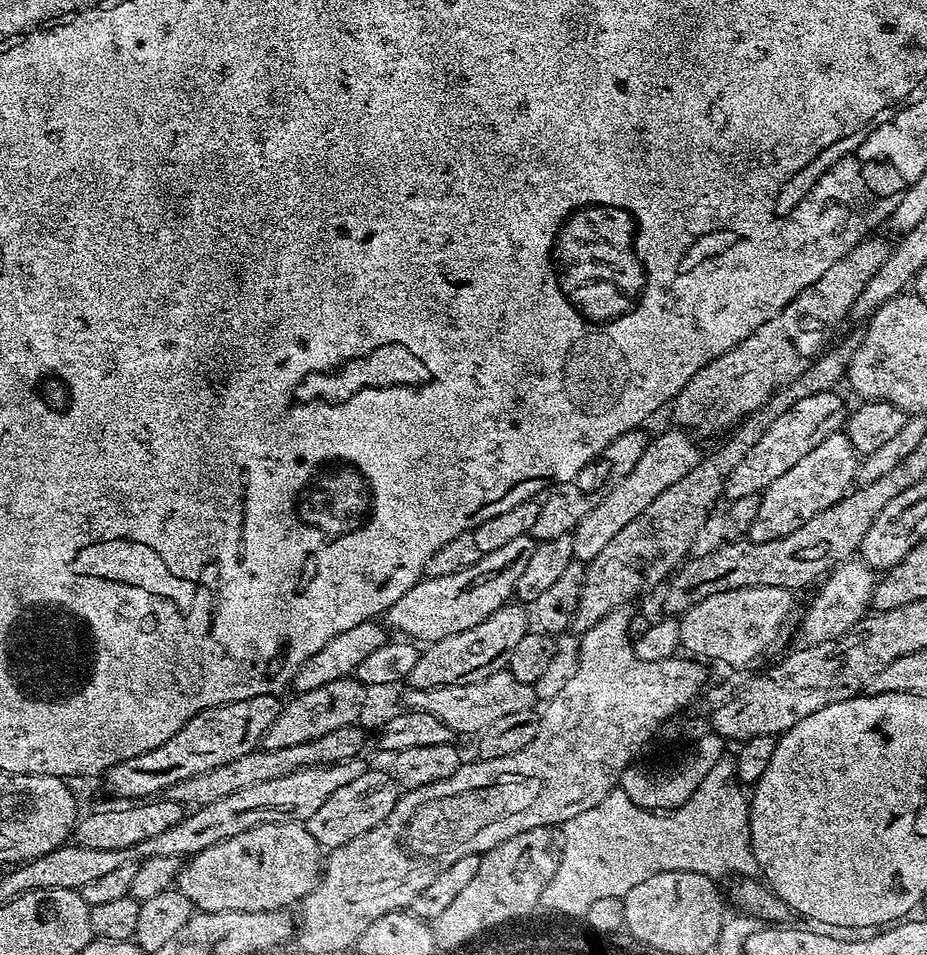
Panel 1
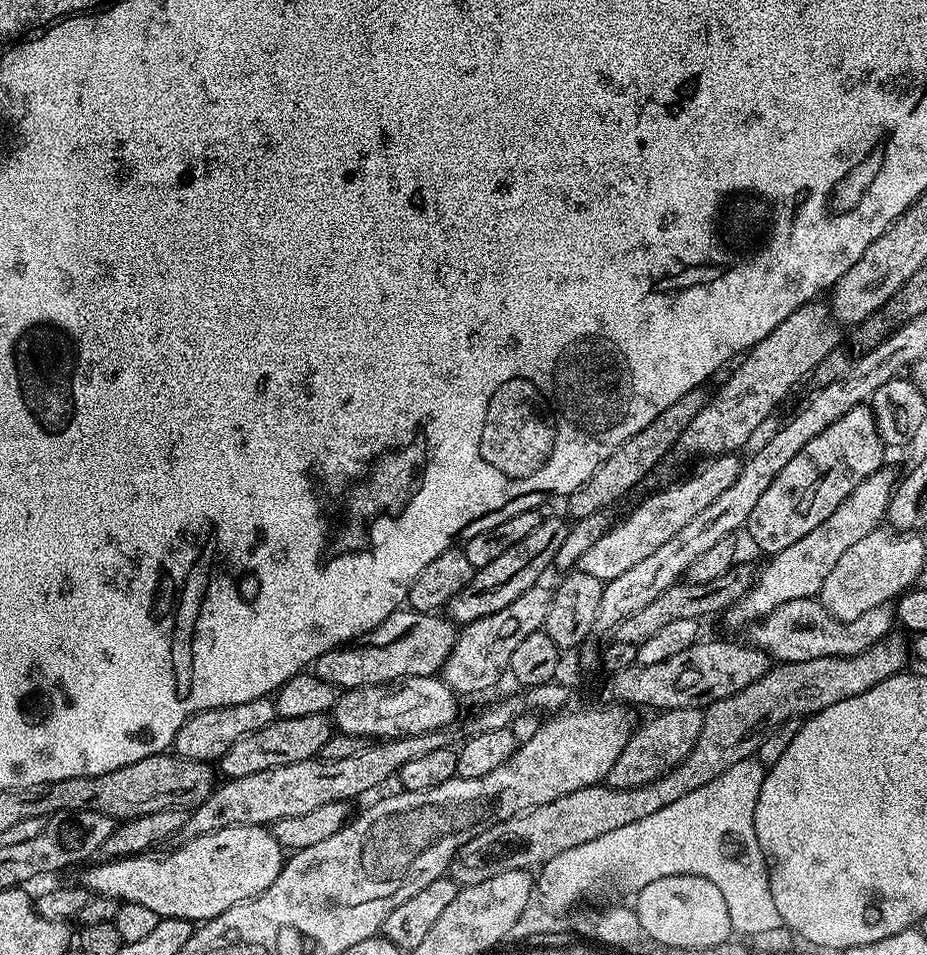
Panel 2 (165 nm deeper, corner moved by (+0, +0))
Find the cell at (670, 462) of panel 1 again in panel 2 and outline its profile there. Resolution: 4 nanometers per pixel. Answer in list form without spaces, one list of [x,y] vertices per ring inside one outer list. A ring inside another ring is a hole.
[[[820,303],[803,304],[801,308],[794,310],[794,314],[790,314],[790,318],[783,320],[771,334],[762,338],[762,342],[748,349],[743,359],[735,365],[737,368],[729,374],[728,381],[717,390],[716,397],[713,400],[711,397],[704,408],[698,410],[694,422],[690,422],[686,430],[682,430],[674,447],[677,453],[680,451],[684,456],[704,456],[703,458],[739,453],[741,451],[739,448],[767,422],[768,415],[791,394],[792,387],[799,380],[807,381],[813,370],[822,362],[822,358],[826,358],[826,354],[841,347],[841,325],[832,315],[831,307],[827,303]]]

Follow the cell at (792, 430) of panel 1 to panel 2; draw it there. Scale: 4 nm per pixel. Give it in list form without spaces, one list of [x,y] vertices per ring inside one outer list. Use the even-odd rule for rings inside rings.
[[[725,454],[709,459],[705,464],[708,465],[701,472],[646,497],[625,520],[617,519],[612,529],[602,534],[602,538],[598,538],[598,542],[582,554],[579,571],[605,582],[618,578],[618,574],[626,574],[626,570],[631,570],[637,562],[642,562],[642,558],[654,554],[654,550],[658,550],[658,546],[663,546],[669,538],[674,538],[686,522],[698,515],[698,510],[706,510],[710,502],[715,502],[724,491],[730,490],[738,478],[742,460],[739,455]]]

